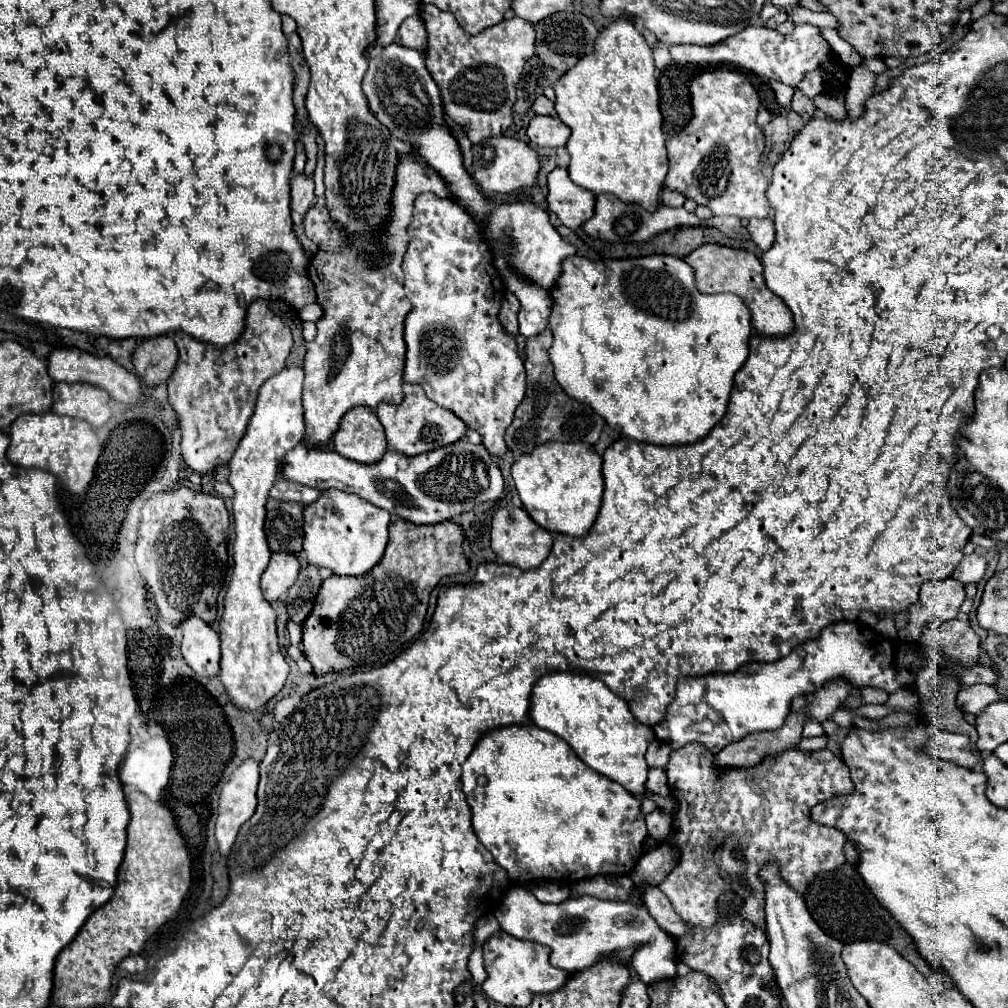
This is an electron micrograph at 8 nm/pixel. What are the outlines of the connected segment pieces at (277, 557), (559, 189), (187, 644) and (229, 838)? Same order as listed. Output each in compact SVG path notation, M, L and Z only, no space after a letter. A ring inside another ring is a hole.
M277 551L271 555L271 561L261 577L261 589L269 603L281 599L289 587L297 581L299 575L299 557L289 551Z
M557 167L547 177L547 207L561 219L569 229L579 229L587 219L593 217L595 195L579 189L567 175L567 169Z
M187 617L179 629L183 631L181 653L187 665L203 677L219 675L219 635L199 617Z
M247 759L231 777L229 783L223 785L221 795L219 795L219 819L217 819L217 843L221 855L227 855L229 849L233 847L233 841L237 839L237 833L241 825L255 813L257 807L257 783L259 783L259 765L253 759Z

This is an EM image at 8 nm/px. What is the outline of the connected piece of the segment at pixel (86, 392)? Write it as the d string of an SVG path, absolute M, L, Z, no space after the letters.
M55 383L53 407L55 415L67 415L87 421L91 427L101 427L111 417L107 405L109 393L89 383Z

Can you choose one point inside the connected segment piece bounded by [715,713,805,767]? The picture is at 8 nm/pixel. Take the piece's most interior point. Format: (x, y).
(750, 750)

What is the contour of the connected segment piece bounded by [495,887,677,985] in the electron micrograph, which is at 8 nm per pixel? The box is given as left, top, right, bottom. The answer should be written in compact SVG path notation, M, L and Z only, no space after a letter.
M513 887L505 893L495 917L503 931L513 937L537 941L551 949L551 965L563 971L581 971L591 965L611 961L613 955L627 947L637 947L633 951L627 967L637 973L643 983L655 983L671 979L677 963L675 939L663 931L657 921L649 915L643 901L643 891L635 889L637 901L601 901L597 897L569 897L559 905L547 905L537 901L533 893L525 887Z

